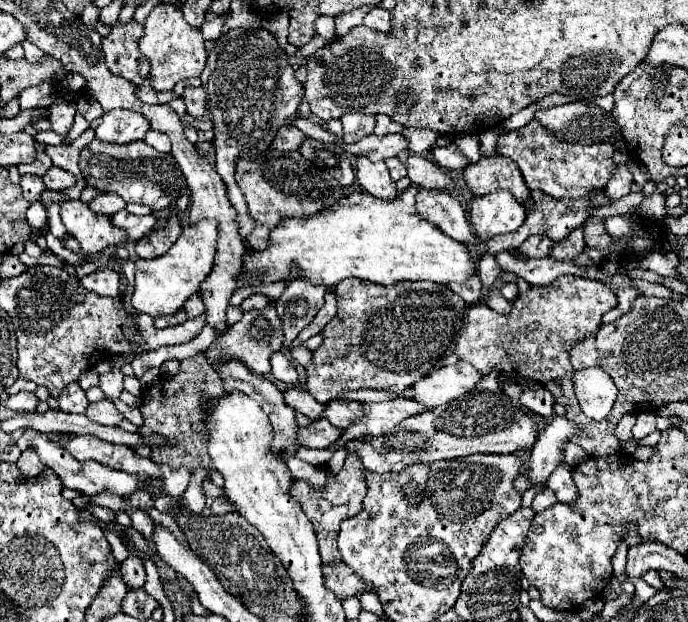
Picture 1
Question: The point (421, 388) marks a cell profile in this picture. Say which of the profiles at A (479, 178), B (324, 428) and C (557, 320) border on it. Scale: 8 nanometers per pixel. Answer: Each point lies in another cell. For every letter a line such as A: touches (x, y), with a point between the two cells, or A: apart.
A: apart
B: apart
C: touches (473, 365)

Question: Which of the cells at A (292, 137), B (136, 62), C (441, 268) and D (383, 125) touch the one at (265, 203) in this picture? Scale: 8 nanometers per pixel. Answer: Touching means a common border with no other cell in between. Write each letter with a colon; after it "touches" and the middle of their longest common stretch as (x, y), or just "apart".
A: touches (285, 151)
B: apart
C: touches (297, 217)
D: apart

